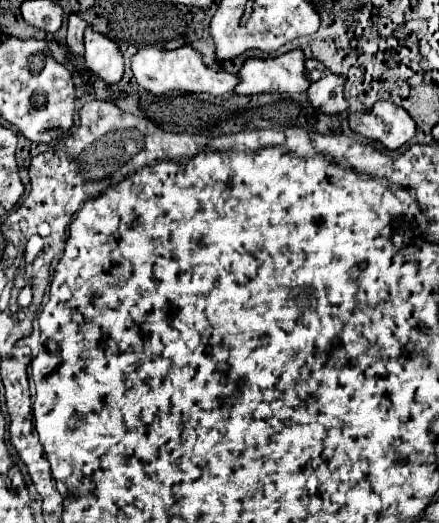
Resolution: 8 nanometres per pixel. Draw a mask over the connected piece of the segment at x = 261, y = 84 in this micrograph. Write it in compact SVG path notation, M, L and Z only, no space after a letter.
M295 49L273 59L247 59L237 73L239 85L233 89L237 95L259 93L303 93L315 75L305 77L303 51Z

